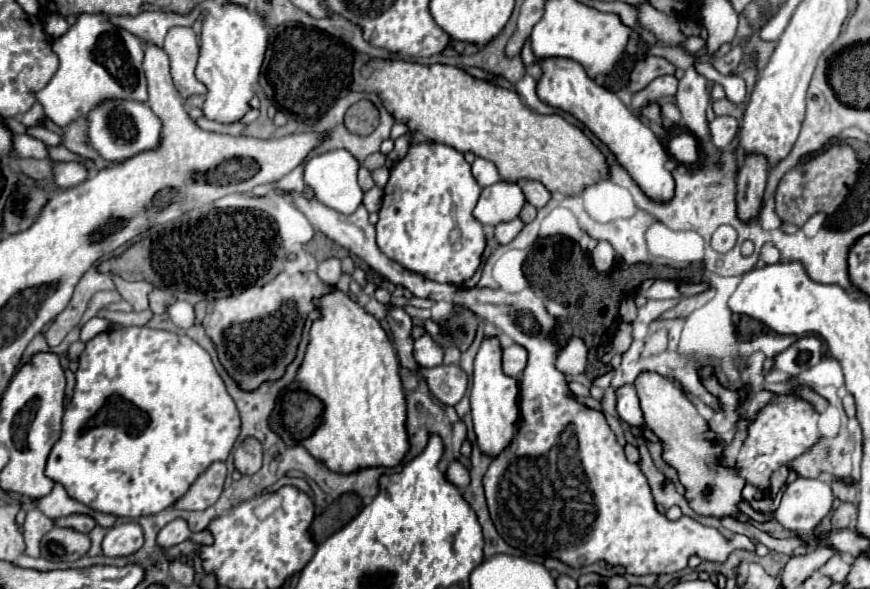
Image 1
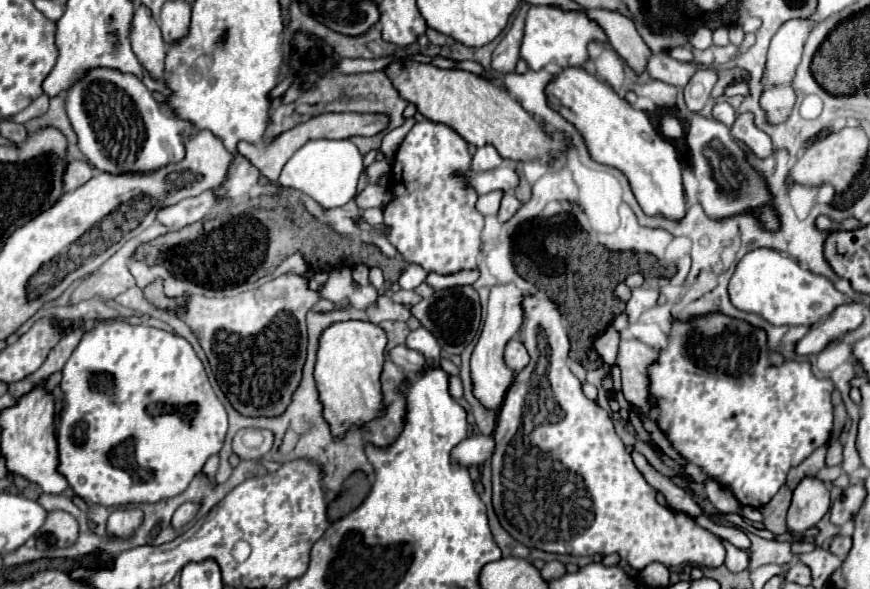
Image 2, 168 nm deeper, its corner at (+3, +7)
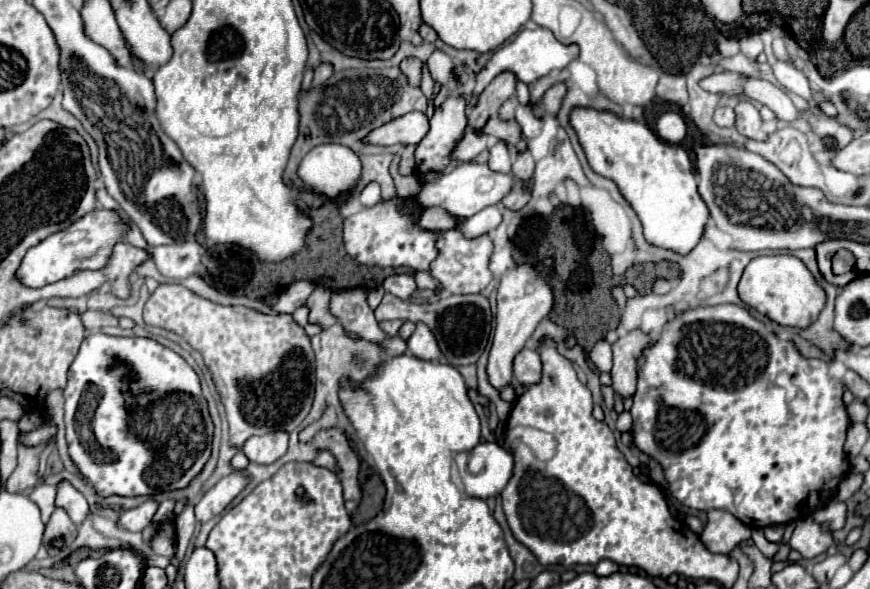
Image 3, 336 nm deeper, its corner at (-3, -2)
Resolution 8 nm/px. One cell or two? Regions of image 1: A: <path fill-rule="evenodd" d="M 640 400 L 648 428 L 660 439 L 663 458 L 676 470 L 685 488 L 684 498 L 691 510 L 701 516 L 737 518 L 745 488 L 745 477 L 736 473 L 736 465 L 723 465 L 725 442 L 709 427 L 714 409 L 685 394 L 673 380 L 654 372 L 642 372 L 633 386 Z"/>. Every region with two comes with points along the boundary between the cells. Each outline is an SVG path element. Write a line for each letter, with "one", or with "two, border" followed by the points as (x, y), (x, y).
A: one

